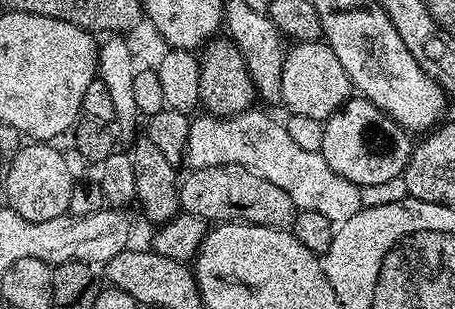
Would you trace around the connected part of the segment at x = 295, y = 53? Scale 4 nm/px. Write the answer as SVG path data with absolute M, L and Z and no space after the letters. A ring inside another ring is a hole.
M299 41L285 55L281 72L280 104L289 108L292 115L307 115L307 119L326 122L332 113L337 112L354 92L347 71L343 71L343 63L335 56L335 51L320 41Z

